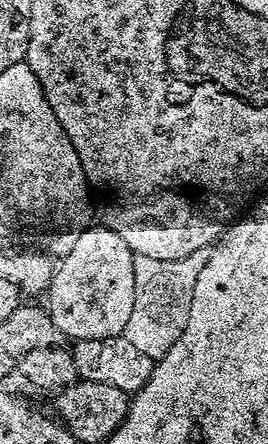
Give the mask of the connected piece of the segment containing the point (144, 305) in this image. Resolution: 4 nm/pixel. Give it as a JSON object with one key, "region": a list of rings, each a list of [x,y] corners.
{"region":[[[209,249],[193,252],[181,260],[153,260],[136,254],[133,260],[133,313],[129,316],[126,338],[152,360],[158,360],[177,344],[177,336],[185,332],[189,320],[189,304],[193,300],[193,284],[209,260]]]}

